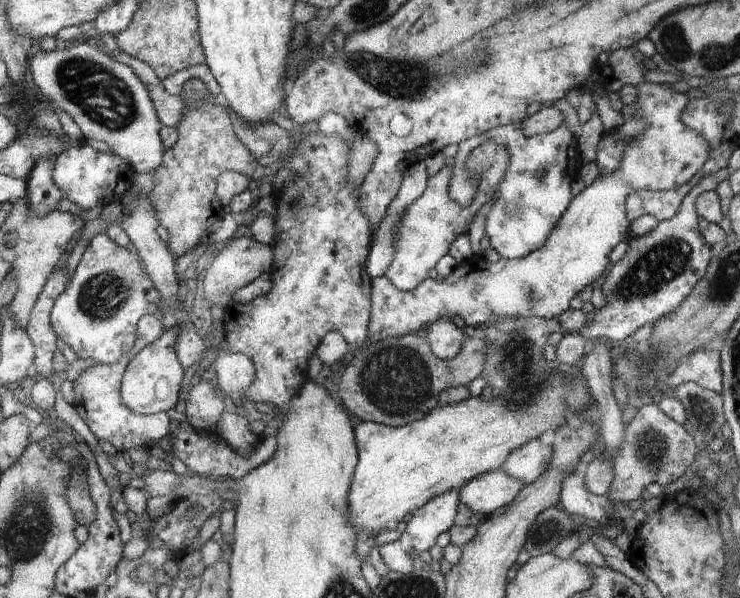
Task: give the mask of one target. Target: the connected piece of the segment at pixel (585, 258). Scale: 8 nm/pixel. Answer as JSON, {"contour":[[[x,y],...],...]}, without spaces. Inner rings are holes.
{"contour":[[[646,82],[635,88],[638,94],[636,94],[636,102],[631,104],[634,108],[634,116],[646,122],[648,128],[642,134],[632,137],[630,142],[626,142],[626,148],[622,152],[624,156],[618,170],[606,176],[600,175],[595,182],[573,197],[568,210],[557,222],[542,248],[520,260],[500,259],[492,263],[480,256],[474,256],[468,262],[458,264],[444,282],[438,283],[427,278],[415,290],[407,292],[395,288],[385,277],[372,279],[372,309],[368,341],[374,343],[389,337],[400,337],[415,332],[421,334],[424,328],[440,318],[452,320],[454,315],[462,317],[470,328],[480,328],[483,322],[491,318],[491,314],[496,317],[557,318],[562,312],[570,309],[572,298],[578,295],[587,284],[592,283],[593,286],[599,284],[611,264],[608,255],[629,236],[629,224],[626,218],[628,194],[632,190],[665,191],[680,188],[686,182],[690,182],[710,158],[710,144],[706,138],[702,138],[702,134],[696,133],[695,130],[688,129],[680,118],[682,110],[690,99],[686,94],[672,90],[672,84],[668,83]]]}

